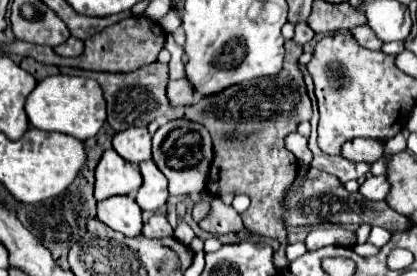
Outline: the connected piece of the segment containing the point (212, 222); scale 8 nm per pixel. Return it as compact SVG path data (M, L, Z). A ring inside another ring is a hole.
M214 198L208 216L200 220L200 228L210 234L236 234L242 230L242 218L232 206L226 206L220 198Z

